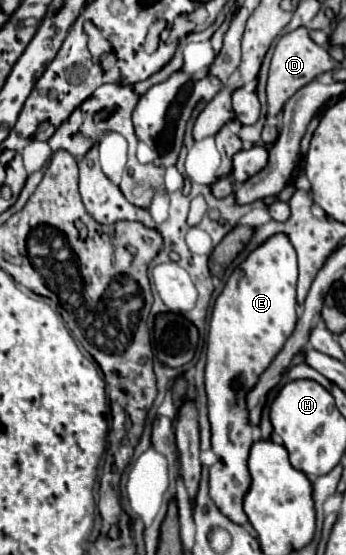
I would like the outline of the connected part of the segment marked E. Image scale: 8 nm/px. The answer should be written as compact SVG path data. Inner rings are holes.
M276 234L256 248L240 268L236 268L212 310L206 394L212 426L212 452L216 454L216 462L210 466L209 495L218 510L240 526L248 522L242 500L250 488L248 452L254 444L246 396L274 356L282 350L296 326L296 278L296 252L284 234Z

